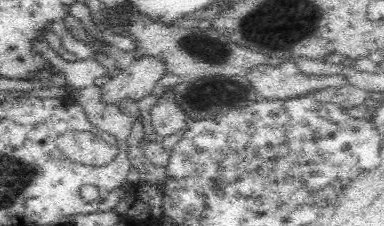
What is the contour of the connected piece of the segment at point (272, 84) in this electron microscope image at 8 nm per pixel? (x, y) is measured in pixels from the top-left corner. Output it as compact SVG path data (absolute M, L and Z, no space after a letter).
M261 66L253 68L246 76L261 99L293 98L293 96L309 96L331 87L343 86L343 80L337 76L316 77L301 74L283 74L280 68Z

